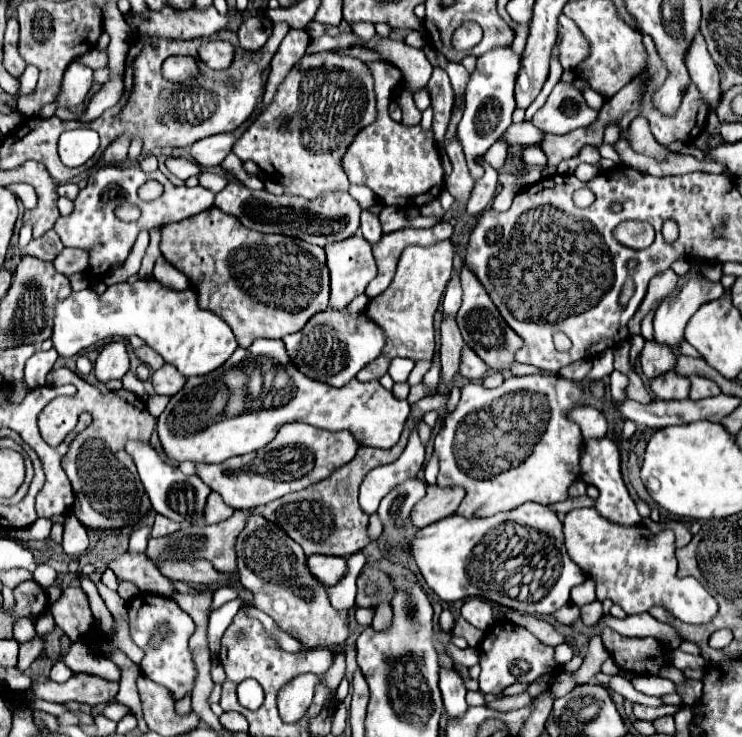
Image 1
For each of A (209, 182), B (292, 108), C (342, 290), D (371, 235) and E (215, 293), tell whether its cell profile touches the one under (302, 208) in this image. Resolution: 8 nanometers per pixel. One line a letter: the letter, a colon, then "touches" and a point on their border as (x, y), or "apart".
A: touches (223, 187)
B: touches (317, 197)
C: touches (340, 240)
D: touches (360, 221)
E: touches (266, 232)

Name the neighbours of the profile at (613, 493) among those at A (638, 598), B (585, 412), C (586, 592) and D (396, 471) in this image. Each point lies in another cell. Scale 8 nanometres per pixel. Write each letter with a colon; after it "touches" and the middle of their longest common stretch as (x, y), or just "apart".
A: touches (614, 522)
B: touches (595, 437)
C: apart
D: apart

